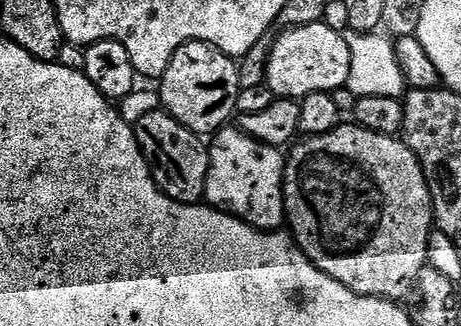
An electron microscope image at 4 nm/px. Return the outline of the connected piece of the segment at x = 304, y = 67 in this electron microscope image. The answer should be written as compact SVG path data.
M326 22L302 27L291 27L283 31L283 36L274 44L270 52L270 61L264 64L264 84L278 98L289 98L301 101L302 97L317 92L333 94L338 88L347 87L349 78L350 52L347 37L334 28L329 28Z

